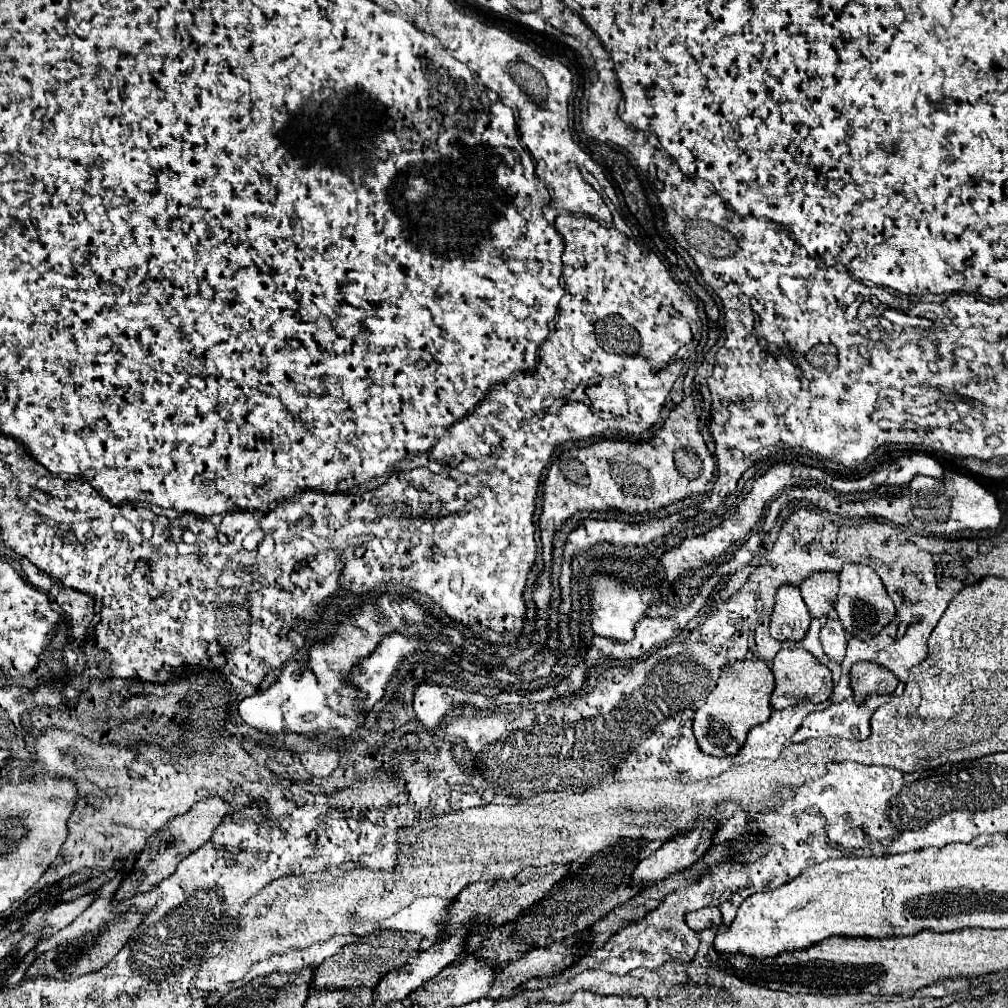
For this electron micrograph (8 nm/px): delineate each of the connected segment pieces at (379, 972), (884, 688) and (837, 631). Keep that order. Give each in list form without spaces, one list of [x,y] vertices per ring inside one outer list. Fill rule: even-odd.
[[[385,928],[365,934],[355,942],[343,946],[335,956],[327,958],[327,962],[315,968],[313,988],[355,989],[359,986],[374,988],[389,970],[403,966],[403,962],[407,962],[409,956],[417,954],[421,940],[423,940],[421,934],[409,934]]]
[[[855,662],[851,666],[851,688],[857,700],[865,700],[871,694],[893,694],[899,678],[891,670],[873,662]]]
[[[827,618],[825,620],[825,624],[821,626],[821,644],[823,644],[825,654],[831,660],[843,662],[847,638],[845,638],[845,630],[843,630],[839,620],[835,620],[835,618]]]

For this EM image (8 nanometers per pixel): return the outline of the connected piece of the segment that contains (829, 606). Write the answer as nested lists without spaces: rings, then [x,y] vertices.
[[[829,570],[823,574],[811,574],[811,578],[805,578],[799,584],[799,590],[805,604],[809,606],[811,618],[825,618],[835,606],[839,576]]]

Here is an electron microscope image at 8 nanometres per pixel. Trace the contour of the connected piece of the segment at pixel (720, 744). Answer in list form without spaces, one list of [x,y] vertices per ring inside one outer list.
[[[747,660],[747,662],[727,662],[723,666],[719,682],[715,690],[707,696],[707,702],[695,712],[693,718],[693,732],[697,740],[707,740],[705,748],[707,754],[713,756],[733,756],[743,746],[747,732],[763,724],[771,716],[771,692],[775,688],[775,678],[767,662],[763,660]]]

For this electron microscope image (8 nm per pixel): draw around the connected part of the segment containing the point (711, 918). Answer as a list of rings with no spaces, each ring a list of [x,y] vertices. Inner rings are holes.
[[[715,906],[701,908],[699,912],[689,912],[685,916],[685,922],[695,932],[705,930],[705,928],[719,928],[721,926],[721,912]]]

